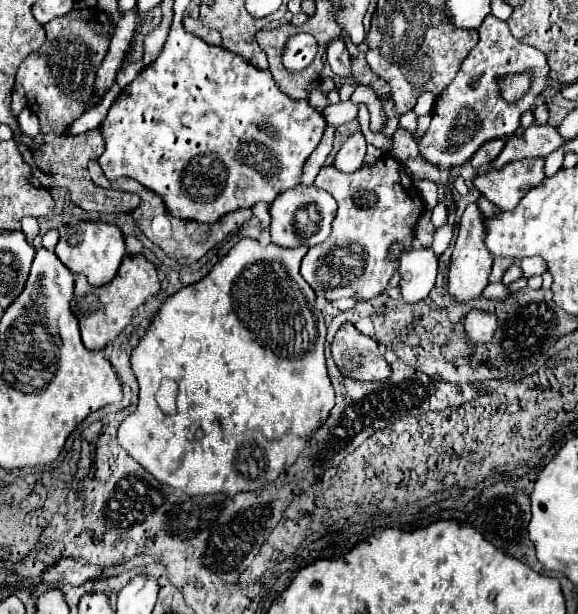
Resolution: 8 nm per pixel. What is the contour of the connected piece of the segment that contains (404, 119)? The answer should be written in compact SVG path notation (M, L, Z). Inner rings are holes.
M409 110L409 112L405 112L405 114L399 118L399 120L401 120L401 122L399 122L399 126L401 126L401 128L405 128L405 130L412 134L417 129L417 119L418 117L415 116L415 112L413 112L413 110Z

